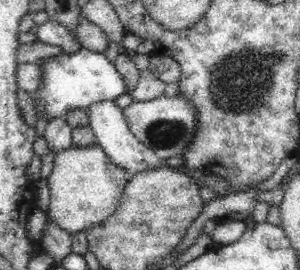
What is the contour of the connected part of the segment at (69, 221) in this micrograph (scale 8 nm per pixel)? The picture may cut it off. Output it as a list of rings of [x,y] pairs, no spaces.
[[[95,143],[87,148],[71,146],[59,151],[48,180],[49,218],[63,231],[76,235],[106,223],[116,213],[129,178],[126,177],[126,171],[114,166],[104,150]]]

